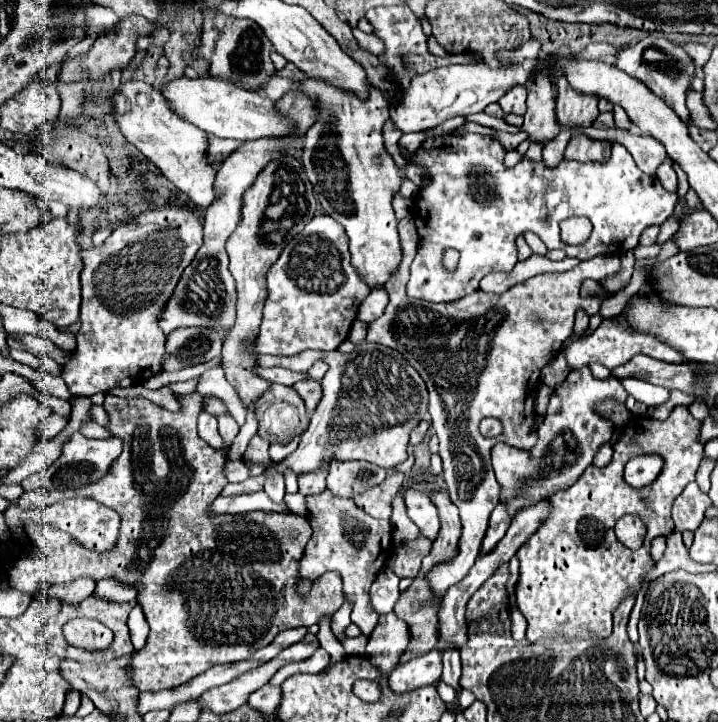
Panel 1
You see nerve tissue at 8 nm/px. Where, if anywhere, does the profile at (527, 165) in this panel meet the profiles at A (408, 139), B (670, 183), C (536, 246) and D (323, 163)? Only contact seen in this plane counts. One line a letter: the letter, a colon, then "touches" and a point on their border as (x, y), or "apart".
A: touches (422, 143)
B: touches (662, 185)
C: touches (538, 236)
D: touches (424, 170)

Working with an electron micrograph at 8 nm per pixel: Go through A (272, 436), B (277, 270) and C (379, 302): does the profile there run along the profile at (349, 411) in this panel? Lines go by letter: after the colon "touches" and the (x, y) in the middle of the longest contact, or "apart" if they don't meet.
A: touches (307, 424)
B: touches (297, 354)
C: apart

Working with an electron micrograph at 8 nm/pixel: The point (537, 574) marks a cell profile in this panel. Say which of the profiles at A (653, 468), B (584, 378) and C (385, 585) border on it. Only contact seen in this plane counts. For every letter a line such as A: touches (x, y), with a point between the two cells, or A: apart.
A: touches (653, 480)
B: touches (574, 483)
C: apart

